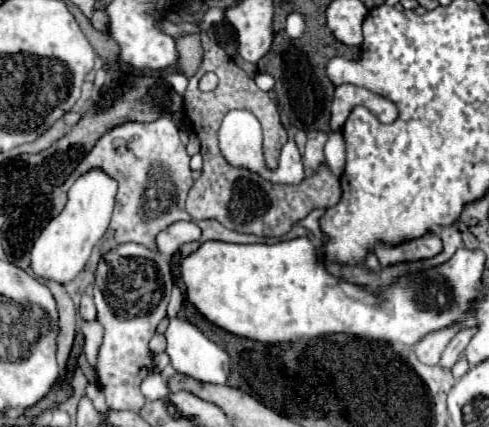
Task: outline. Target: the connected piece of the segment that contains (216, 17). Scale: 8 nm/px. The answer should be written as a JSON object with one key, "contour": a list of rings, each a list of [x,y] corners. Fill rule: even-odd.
{"contour":[[[209,8],[205,14],[203,14],[203,18],[201,18],[201,24],[199,24],[199,28],[201,30],[209,30],[213,24],[217,24],[217,22],[223,22],[225,19],[225,12],[220,8]]]}

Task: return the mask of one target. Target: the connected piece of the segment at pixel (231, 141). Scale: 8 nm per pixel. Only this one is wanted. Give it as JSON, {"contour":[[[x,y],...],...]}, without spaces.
{"contour":[[[247,110],[229,112],[219,130],[219,148],[229,166],[255,172],[257,160],[265,160],[259,146],[259,120]]]}

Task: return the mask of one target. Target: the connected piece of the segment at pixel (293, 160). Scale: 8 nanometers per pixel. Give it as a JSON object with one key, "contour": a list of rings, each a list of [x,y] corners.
{"contour":[[[289,138],[287,144],[283,146],[277,170],[257,170],[257,174],[269,182],[299,184],[305,178],[305,174],[303,174],[303,162],[301,162],[301,154],[297,150],[295,140]]]}

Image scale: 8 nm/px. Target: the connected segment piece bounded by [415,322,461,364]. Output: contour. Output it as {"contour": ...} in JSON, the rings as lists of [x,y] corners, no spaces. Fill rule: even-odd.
{"contour":[[[449,324],[447,328],[429,332],[423,340],[419,340],[415,344],[415,354],[423,364],[437,364],[441,360],[441,354],[445,350],[445,346],[451,342],[451,338],[461,330],[461,324]]]}

